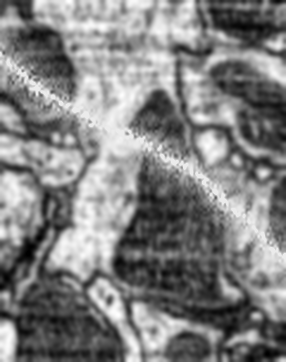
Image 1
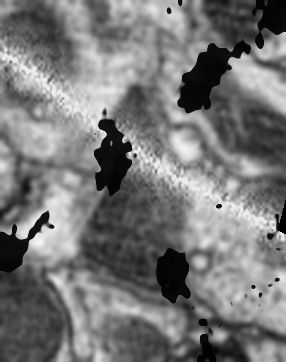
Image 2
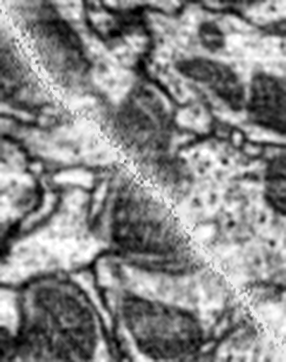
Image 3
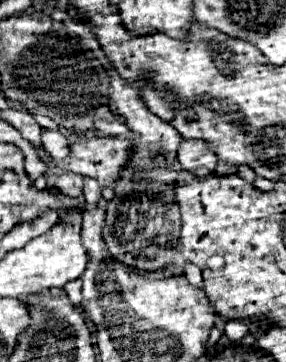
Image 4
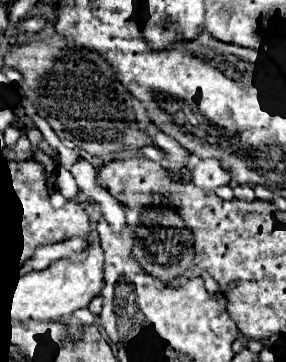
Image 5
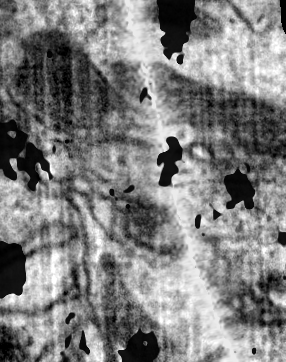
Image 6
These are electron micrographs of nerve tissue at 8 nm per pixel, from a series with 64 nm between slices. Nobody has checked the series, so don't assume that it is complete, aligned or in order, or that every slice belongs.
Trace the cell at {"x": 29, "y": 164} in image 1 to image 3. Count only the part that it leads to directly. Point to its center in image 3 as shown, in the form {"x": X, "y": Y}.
{"x": 71, "y": 144}

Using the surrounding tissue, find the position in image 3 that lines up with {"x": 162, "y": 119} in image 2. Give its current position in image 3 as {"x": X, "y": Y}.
{"x": 171, "y": 98}

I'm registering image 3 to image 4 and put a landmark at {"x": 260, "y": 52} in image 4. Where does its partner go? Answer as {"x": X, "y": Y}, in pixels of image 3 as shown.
{"x": 241, "y": 14}

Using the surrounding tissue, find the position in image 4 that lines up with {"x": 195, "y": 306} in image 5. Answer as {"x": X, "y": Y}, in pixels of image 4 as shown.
{"x": 174, "y": 286}

